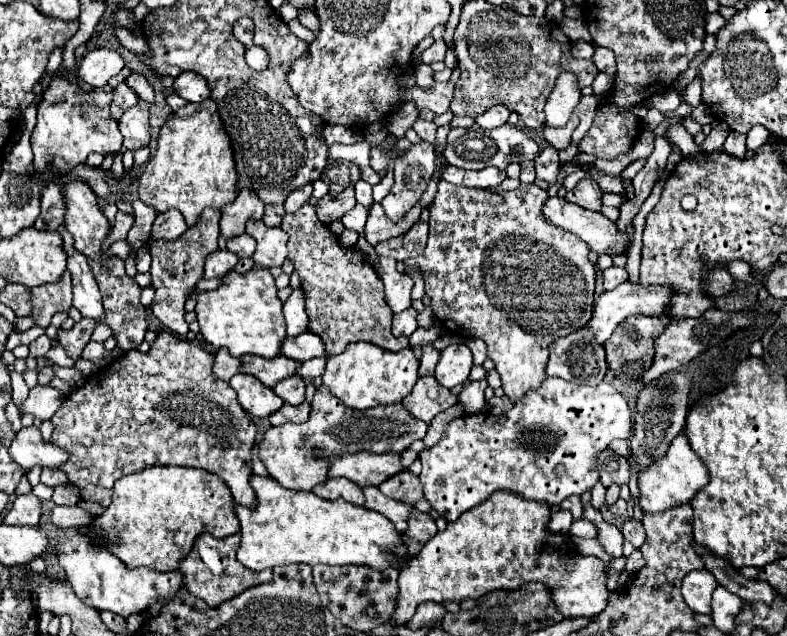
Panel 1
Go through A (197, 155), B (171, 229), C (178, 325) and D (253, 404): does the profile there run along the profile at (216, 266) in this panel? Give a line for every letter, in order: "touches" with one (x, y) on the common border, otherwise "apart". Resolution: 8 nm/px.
A: apart
B: apart
C: touches (205, 260)
D: apart

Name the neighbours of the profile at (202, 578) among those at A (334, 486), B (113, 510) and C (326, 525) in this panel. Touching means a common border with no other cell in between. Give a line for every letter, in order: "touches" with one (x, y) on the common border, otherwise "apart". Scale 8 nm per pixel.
A: apart
B: touches (200, 535)
C: touches (242, 563)

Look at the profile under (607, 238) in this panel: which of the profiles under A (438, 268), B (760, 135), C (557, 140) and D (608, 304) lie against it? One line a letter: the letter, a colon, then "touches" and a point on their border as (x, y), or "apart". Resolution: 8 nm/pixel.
A: touches (561, 227)
B: apart
C: apart
D: apart

